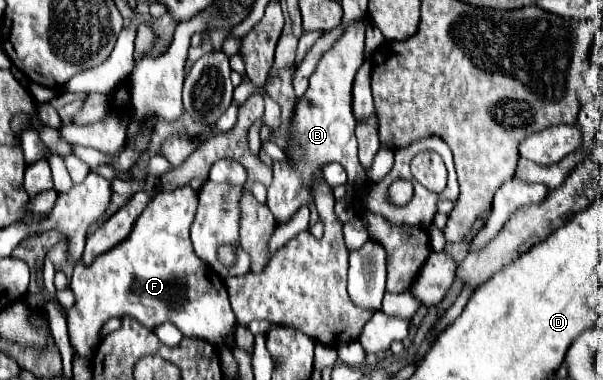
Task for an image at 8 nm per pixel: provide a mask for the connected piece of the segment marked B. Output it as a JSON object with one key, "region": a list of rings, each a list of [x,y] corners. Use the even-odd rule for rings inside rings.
{"region":[[[357,19],[349,23],[345,33],[325,51],[309,77],[309,89],[303,99],[297,101],[295,119],[293,119],[293,143],[287,163],[273,163],[273,181],[267,189],[267,207],[279,223],[291,219],[301,205],[311,199],[313,173],[315,167],[337,161],[349,175],[349,185],[355,189],[369,183],[365,171],[359,167],[357,159],[357,139],[355,139],[355,119],[351,111],[351,89],[357,69],[363,65],[363,45],[365,45],[365,23]]]}

